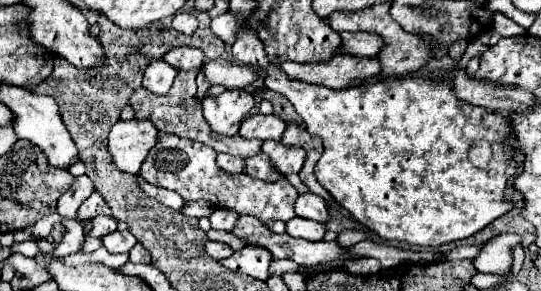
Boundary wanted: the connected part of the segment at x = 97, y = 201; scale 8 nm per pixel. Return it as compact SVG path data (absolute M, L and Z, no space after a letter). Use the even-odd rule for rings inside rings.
M92 192L80 206L78 210L78 220L80 222L86 222L88 218L96 218L98 214L112 214L108 204L104 202L104 198L98 194L98 192Z

